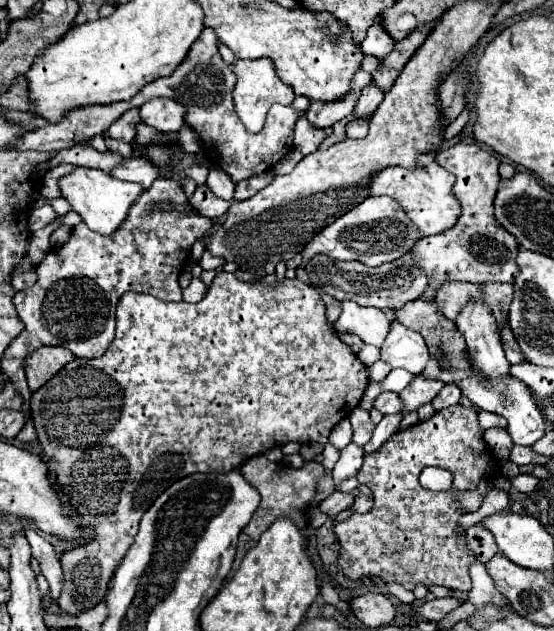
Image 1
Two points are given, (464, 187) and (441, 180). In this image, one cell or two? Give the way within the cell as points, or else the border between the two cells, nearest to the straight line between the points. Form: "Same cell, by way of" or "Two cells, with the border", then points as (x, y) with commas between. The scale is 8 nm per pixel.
Two cells, with the border (454, 226), (462, 212), (461, 203), (454, 195), (453, 190), (455, 176), (453, 176), (453, 173), (446, 171), (441, 165), (438, 165), (435, 154)

